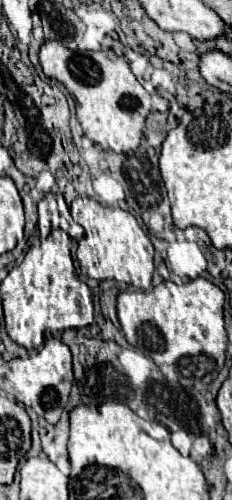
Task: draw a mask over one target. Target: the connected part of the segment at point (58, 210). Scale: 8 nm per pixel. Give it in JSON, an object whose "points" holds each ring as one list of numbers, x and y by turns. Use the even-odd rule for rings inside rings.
{"points":[[48,193,38,204,38,231,40,239,45,239,53,229,65,230,72,239,70,252,76,262,78,242,84,235,84,229,77,224,71,214,64,197,61,194]]}

